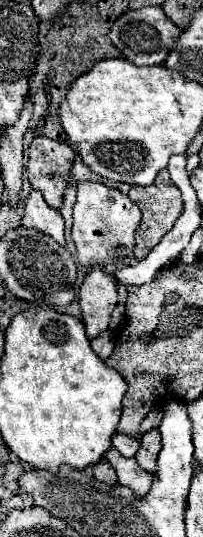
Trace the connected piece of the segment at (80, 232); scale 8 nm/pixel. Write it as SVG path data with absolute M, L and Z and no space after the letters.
M78 182L74 204L72 240L76 256L82 266L100 266L108 276L116 274L116 266L130 266L134 262L134 234L140 224L140 208L118 188L100 182Z

